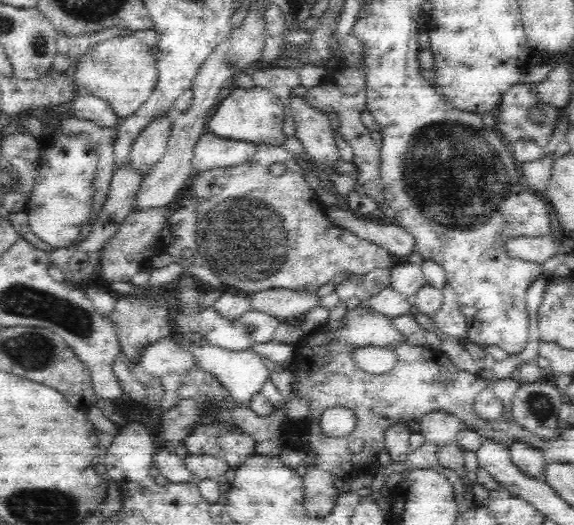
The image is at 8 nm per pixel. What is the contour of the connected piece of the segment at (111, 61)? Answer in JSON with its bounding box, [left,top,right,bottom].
[75,35,158,120]

